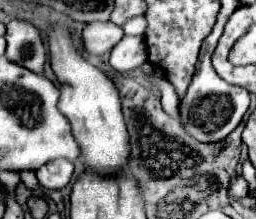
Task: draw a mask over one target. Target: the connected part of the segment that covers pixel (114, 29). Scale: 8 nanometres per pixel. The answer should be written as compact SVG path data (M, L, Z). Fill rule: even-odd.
M90 22L86 24L84 32L82 32L86 50L90 54L106 54L110 52L122 38L124 38L124 30L122 26L114 24L114 22Z

